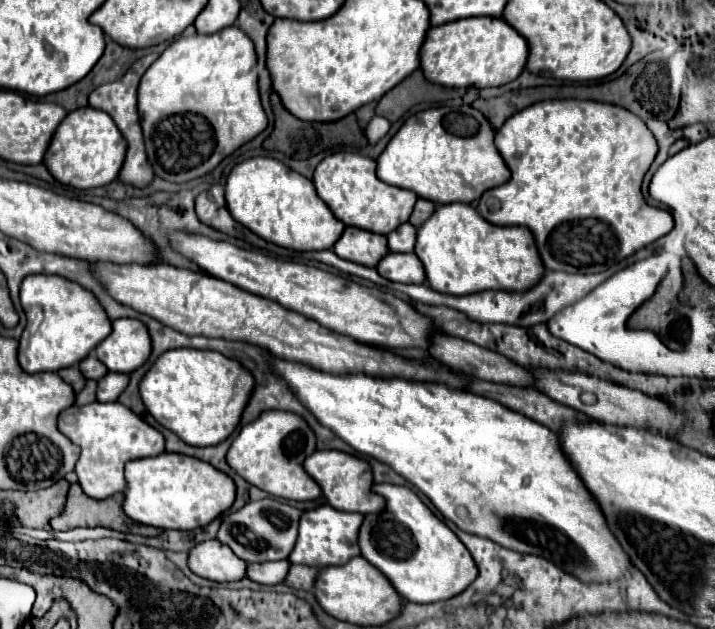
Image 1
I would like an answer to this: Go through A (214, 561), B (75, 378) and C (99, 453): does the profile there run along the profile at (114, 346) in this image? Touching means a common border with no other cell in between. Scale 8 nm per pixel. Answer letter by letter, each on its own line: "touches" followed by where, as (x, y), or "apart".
A: apart
B: apart
C: apart

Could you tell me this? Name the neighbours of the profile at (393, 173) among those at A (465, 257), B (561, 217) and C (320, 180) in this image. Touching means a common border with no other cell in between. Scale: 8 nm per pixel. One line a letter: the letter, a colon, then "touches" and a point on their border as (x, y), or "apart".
A: touches (453, 202)
B: touches (504, 162)
C: touches (393, 185)

